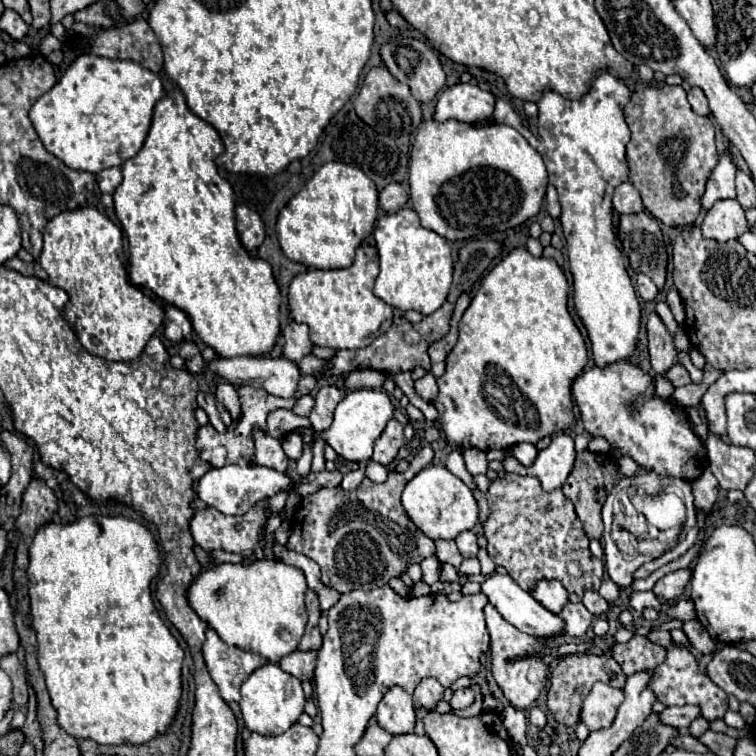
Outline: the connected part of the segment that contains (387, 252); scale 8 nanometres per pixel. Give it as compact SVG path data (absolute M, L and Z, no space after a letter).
M409 207L383 215L377 221L373 237L381 263L381 273L375 281L373 293L401 311L415 309L423 315L437 311L445 303L452 285L454 261L449 243L435 231L421 227L417 213Z

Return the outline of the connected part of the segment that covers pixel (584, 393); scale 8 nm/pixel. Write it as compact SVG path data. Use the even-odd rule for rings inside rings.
M629 361L613 363L609 367L591 367L589 371L583 371L571 387L573 399L579 405L581 419L585 429L593 437L607 439L613 447L621 449L623 455L629 455L635 459L641 467L649 471L657 471L661 475L685 475L685 479L697 479L707 467L705 467L705 445L701 439L693 433L687 415L681 407L671 405L669 401L655 399L653 397L653 379L645 375L637 365Z

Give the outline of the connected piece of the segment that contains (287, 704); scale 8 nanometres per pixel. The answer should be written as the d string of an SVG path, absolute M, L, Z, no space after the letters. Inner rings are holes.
M267 663L249 675L249 679L241 685L241 701L239 701L245 727L259 735L281 735L289 727L297 723L305 707L305 693L301 689L301 681L289 673L285 673L279 665Z

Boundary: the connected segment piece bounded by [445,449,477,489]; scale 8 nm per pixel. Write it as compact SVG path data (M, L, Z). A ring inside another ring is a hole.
M453 449L453 451L449 453L445 467L447 467L453 475L457 475L459 479L463 479L470 489L475 489L477 487L473 482L472 475L469 475L469 471L465 469L465 461L463 461L463 455L461 455L459 449Z

